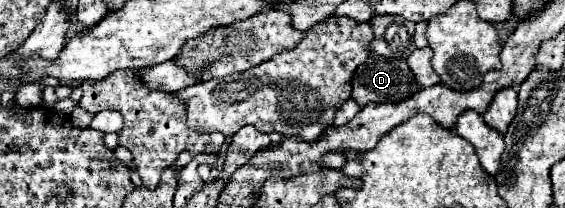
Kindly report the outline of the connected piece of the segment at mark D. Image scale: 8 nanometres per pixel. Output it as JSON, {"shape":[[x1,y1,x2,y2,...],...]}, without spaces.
{"shape":[[368,56,352,76,352,100,360,106,368,102,402,102,418,90,420,84,406,60]]}

